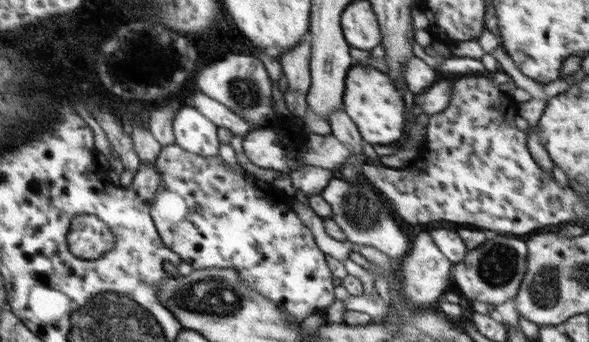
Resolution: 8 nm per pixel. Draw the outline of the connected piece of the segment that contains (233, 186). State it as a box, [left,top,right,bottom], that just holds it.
[153,143,335,323]

